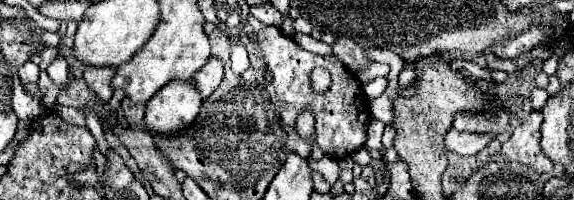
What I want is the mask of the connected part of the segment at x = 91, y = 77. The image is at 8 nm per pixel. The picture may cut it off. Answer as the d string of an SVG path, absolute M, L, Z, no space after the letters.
M86 66L84 70L84 80L86 84L96 92L98 100L108 102L112 98L112 88L110 88L110 80L114 76L116 68L94 68L94 66Z

